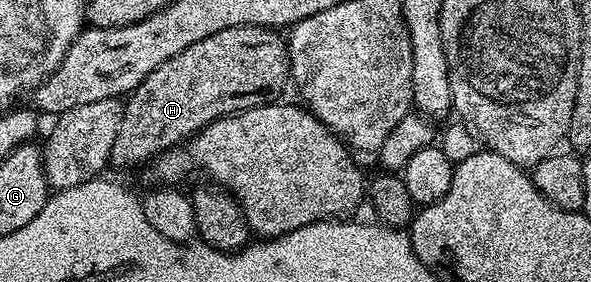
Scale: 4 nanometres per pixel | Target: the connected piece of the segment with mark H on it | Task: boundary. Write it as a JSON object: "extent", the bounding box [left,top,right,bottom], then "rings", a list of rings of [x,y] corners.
{"extent":[110,25,292,169],"rings":[[[260,25],[228,27],[224,31],[216,31],[216,35],[208,35],[208,39],[200,39],[200,43],[192,43],[192,47],[180,51],[180,55],[172,55],[172,59],[168,59],[168,63],[160,63],[160,67],[156,67],[156,71],[152,71],[152,75],[148,75],[148,79],[141,81],[134,89],[134,92],[125,98],[122,118],[120,119],[120,131],[116,131],[116,143],[112,143],[110,165],[113,168],[126,169],[129,165],[140,164],[141,161],[151,162],[154,158],[157,158],[159,153],[164,153],[167,149],[173,149],[174,146],[183,144],[187,139],[193,137],[195,133],[203,129],[205,125],[212,124],[219,117],[232,113],[242,113],[245,109],[254,109],[258,105],[268,105],[277,102],[281,98],[278,96],[285,91],[286,84],[289,83],[290,77],[292,78],[290,46],[287,38],[283,34],[281,37],[278,33],[281,32]]]}

